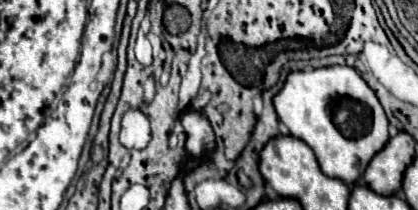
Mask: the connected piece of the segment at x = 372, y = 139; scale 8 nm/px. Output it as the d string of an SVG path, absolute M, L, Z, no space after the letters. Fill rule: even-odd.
M329 66L319 70L293 72L289 74L285 86L273 102L277 106L279 120L289 128L291 136L303 140L315 152L323 174L327 174L329 178L343 180L347 186L349 182L361 180L365 166L369 166L373 154L381 152L385 148L385 142L389 142L389 122L385 118L385 112L381 110L381 104L377 102L373 90L351 66Z

